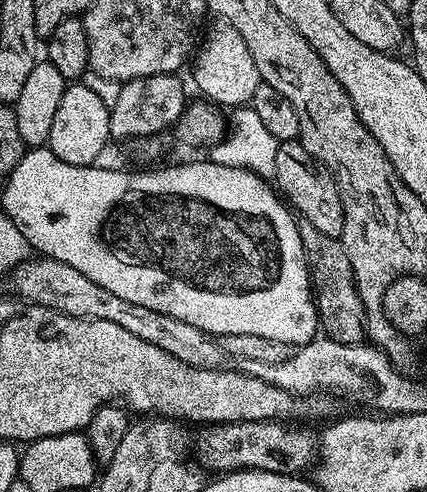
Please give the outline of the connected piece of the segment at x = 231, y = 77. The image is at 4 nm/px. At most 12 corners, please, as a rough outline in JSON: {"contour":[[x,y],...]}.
{"contour":[[227,19],[207,25],[194,82],[222,108],[247,105],[261,80]]}

